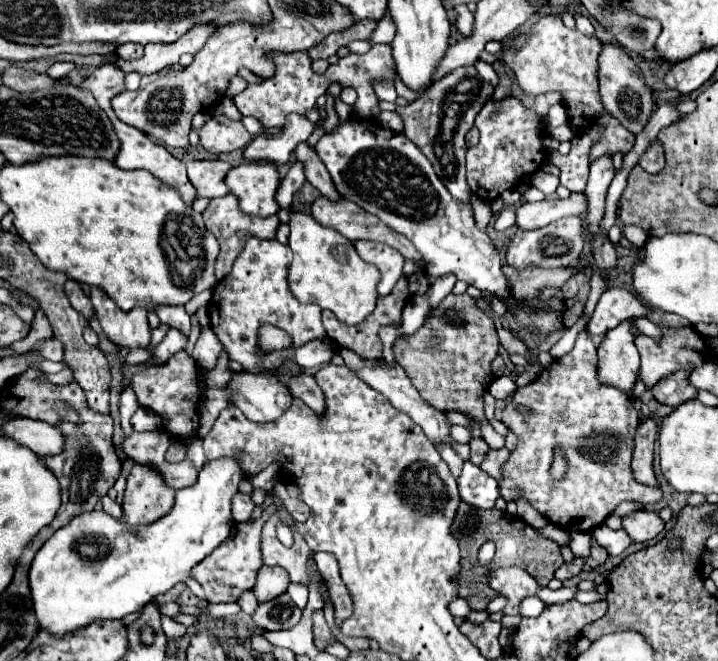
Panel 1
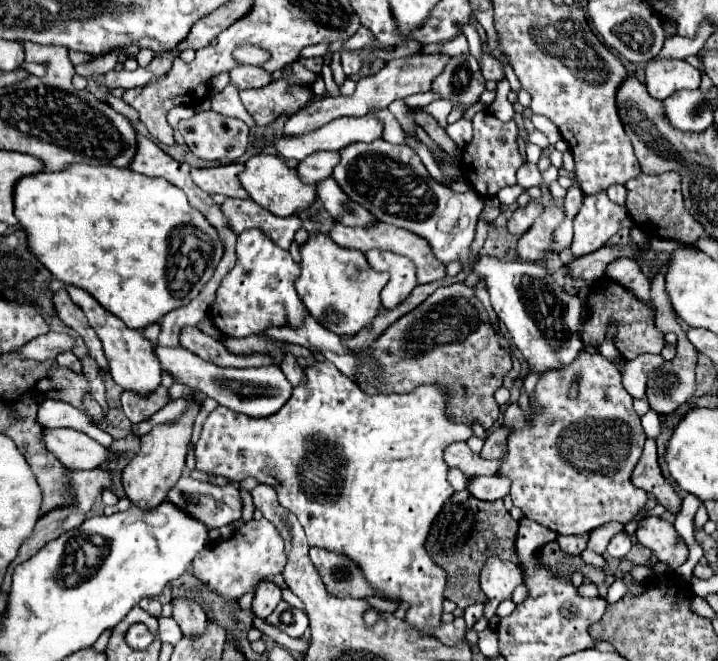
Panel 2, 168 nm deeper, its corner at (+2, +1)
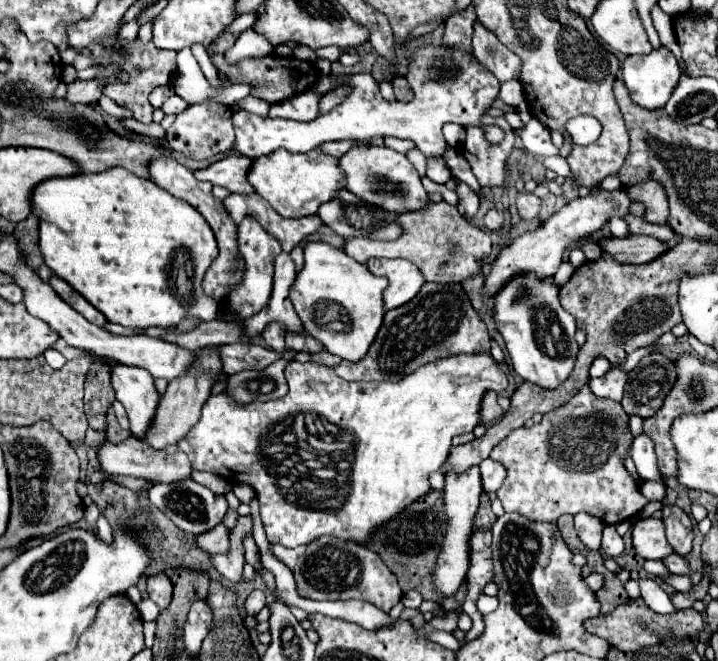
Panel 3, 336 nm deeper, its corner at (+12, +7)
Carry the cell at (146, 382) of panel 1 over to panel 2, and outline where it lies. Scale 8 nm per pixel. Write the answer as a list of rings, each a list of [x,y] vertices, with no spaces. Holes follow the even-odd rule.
[[[162,384],[154,394],[146,394],[146,398],[136,396],[132,390],[122,392],[122,408],[124,408],[124,414],[130,418],[130,422],[138,422],[138,420],[154,414],[168,402],[170,402],[170,394]]]

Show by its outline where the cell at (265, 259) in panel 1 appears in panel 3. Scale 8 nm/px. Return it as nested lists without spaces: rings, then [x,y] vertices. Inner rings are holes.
[[[246,216],[240,226],[238,226],[238,246],[240,246],[240,254],[246,262],[246,272],[244,272],[244,280],[242,284],[238,284],[230,296],[226,298],[226,306],[232,308],[234,312],[238,312],[242,318],[250,318],[256,312],[260,312],[264,308],[264,304],[268,302],[270,294],[272,294],[272,280],[274,280],[274,260],[276,256],[282,252],[280,242],[268,234],[258,220],[252,220],[252,216]]]

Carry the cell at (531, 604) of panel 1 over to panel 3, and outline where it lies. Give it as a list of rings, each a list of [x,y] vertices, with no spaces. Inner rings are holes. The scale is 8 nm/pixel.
[[[482,594],[482,596],[476,600],[476,606],[478,606],[480,614],[482,614],[482,616],[486,616],[486,614],[490,614],[490,612],[494,612],[494,610],[498,608],[498,600],[496,600],[496,598],[492,598],[492,596]]]

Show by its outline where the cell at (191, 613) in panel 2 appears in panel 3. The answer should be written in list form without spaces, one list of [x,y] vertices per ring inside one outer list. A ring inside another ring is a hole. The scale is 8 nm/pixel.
[[[164,572],[148,576],[148,594],[150,594],[150,600],[154,600],[160,606],[160,610],[166,608],[172,600],[172,582],[170,582],[170,578]]]

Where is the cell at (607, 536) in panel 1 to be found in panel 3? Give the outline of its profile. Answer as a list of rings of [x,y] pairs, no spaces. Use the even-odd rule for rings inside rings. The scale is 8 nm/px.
[[[606,526],[602,532],[602,552],[608,558],[618,558],[624,552],[624,540],[618,536],[614,526]]]

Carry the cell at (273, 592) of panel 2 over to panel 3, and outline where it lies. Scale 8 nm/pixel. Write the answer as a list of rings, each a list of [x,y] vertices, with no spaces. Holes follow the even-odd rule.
[[[252,590],[252,594],[246,598],[246,612],[250,616],[256,616],[264,606],[266,606],[266,596],[262,590]]]

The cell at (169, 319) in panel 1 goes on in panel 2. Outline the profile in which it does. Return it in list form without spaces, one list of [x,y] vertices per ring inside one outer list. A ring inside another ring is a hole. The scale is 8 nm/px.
[[[186,326],[180,330],[180,346],[194,352],[196,356],[204,358],[206,362],[214,362],[218,366],[232,366],[232,368],[248,368],[248,366],[270,366],[272,358],[266,354],[246,354],[234,356],[230,354],[218,338],[212,338],[200,332],[196,326]]]

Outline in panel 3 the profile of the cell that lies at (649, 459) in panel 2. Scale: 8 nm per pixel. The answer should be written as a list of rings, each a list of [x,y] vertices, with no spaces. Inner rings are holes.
[[[666,506],[662,510],[662,520],[666,524],[666,536],[674,554],[686,556],[692,550],[692,520],[678,506]]]

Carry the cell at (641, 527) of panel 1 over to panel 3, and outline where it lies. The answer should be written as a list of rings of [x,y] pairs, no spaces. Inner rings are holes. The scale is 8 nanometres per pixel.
[[[642,518],[634,524],[634,548],[642,558],[662,560],[672,554],[672,546],[666,540],[664,522],[658,518]]]

